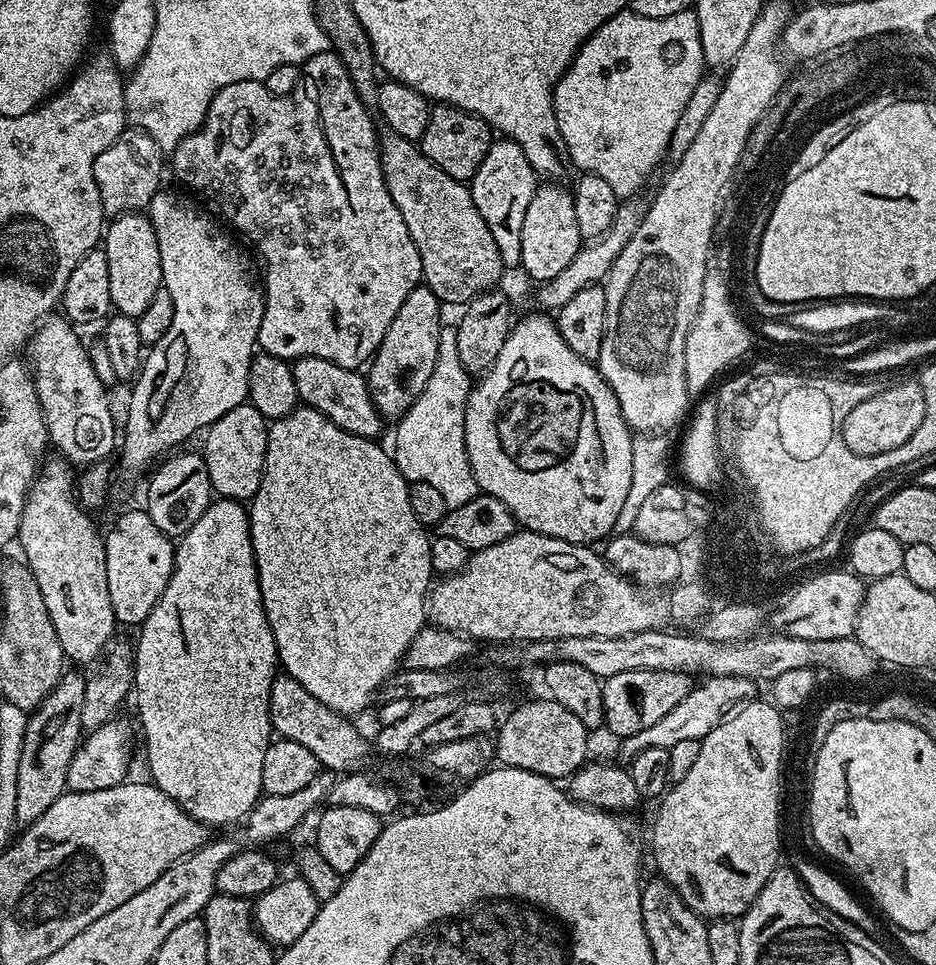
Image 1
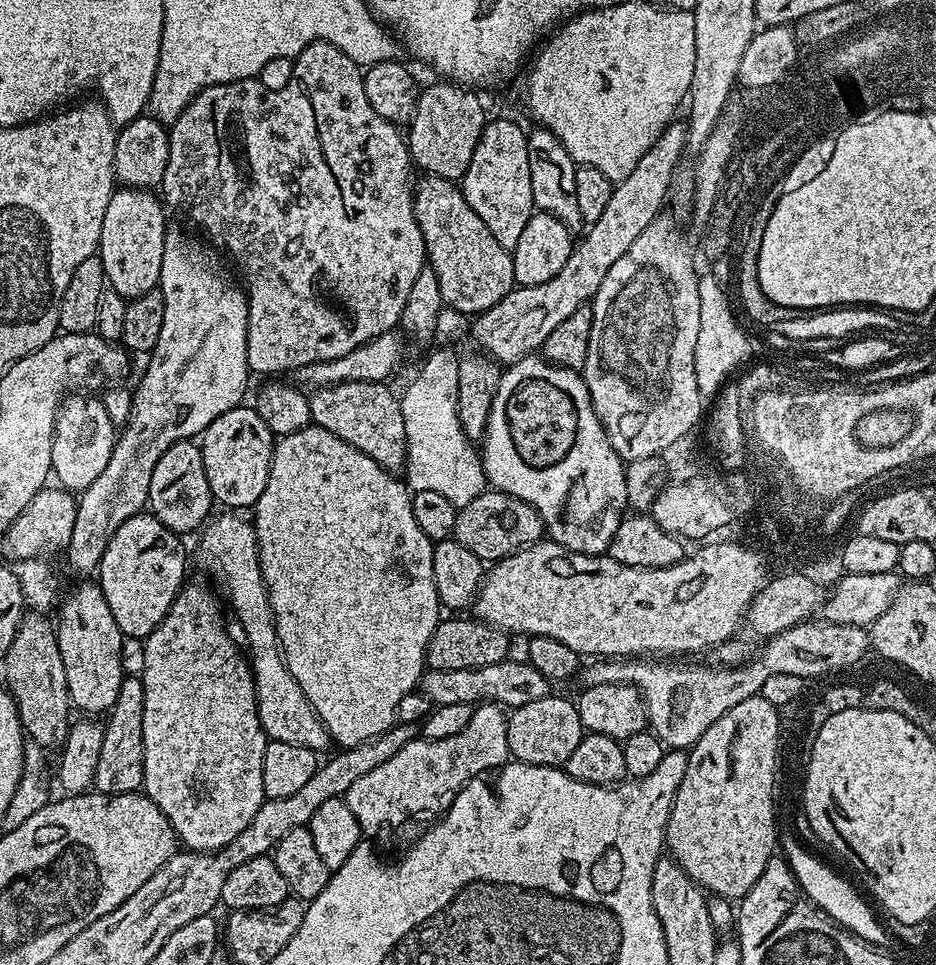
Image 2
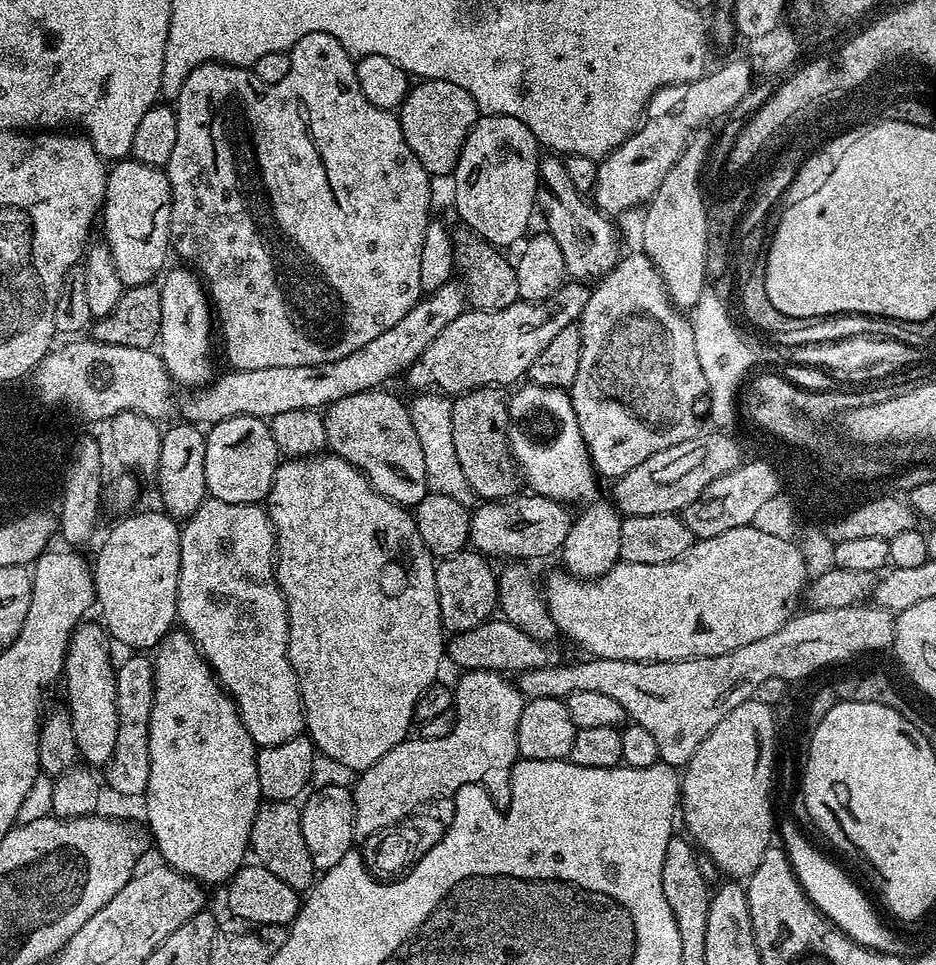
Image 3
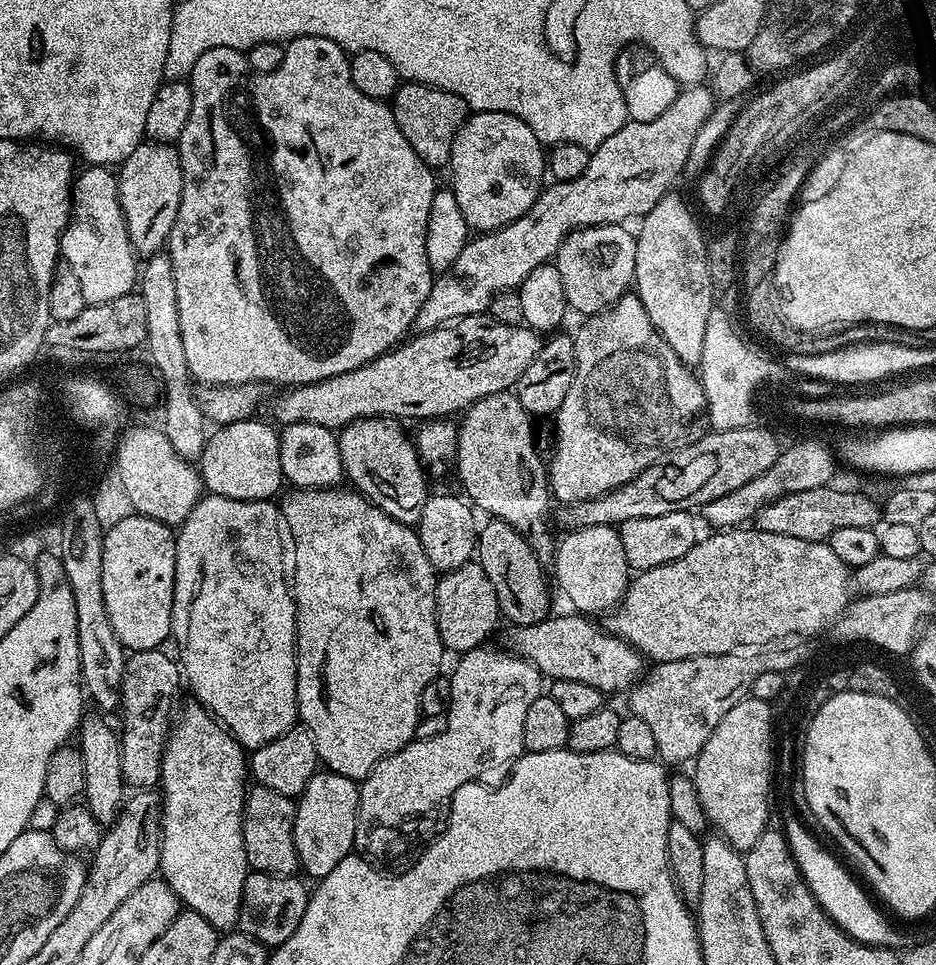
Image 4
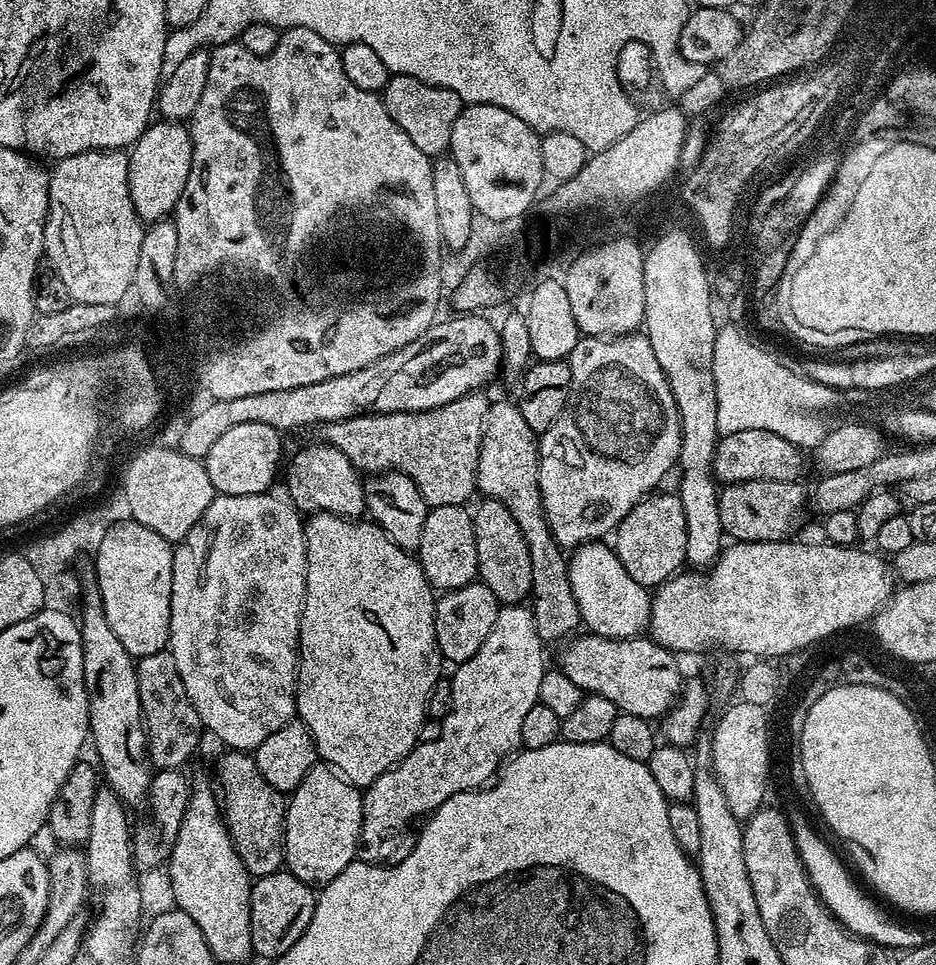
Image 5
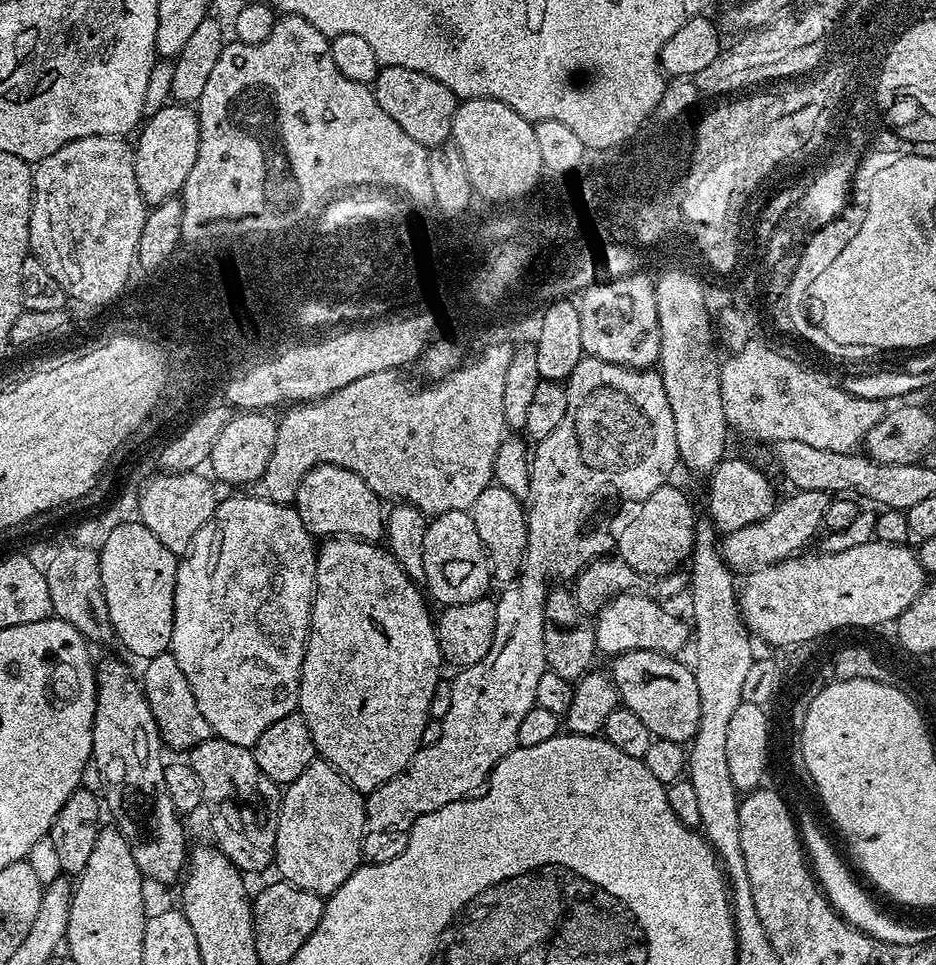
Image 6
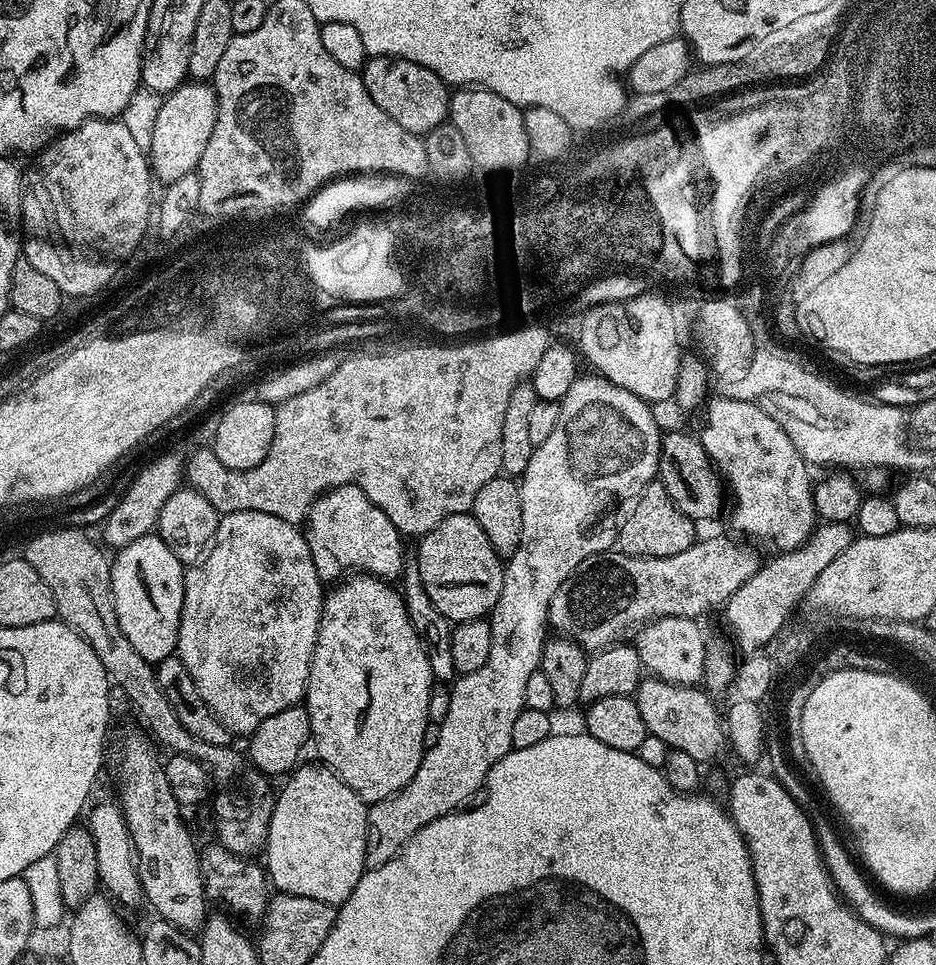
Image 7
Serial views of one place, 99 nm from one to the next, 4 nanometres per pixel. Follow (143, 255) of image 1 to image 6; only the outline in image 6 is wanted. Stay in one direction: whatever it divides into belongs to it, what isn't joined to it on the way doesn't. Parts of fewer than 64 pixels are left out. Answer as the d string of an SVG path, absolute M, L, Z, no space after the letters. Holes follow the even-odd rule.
M169 102L143 121L136 138L134 174L138 174L138 190L142 190L144 203L155 206L172 197L179 197L183 193L186 178L190 178L194 158L198 158L199 115L187 104Z

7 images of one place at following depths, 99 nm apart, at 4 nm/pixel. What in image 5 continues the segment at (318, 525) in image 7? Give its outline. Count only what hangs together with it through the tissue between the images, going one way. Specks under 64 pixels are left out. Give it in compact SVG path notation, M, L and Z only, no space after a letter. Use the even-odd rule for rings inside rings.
M319 442L308 444L300 448L292 456L292 461L287 461L288 492L291 503L301 513L315 514L329 512L335 516L356 518L365 511L364 480L361 473L352 465L350 458L342 454L333 444Z

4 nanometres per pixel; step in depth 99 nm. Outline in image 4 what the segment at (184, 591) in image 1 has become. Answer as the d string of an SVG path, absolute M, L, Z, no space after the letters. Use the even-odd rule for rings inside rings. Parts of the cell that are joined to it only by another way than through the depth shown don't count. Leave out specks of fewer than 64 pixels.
M189 702L171 721L162 758L159 875L189 912L202 914L217 930L239 925L242 886L249 874L244 845L244 800L250 787L250 760L232 733L201 704Z

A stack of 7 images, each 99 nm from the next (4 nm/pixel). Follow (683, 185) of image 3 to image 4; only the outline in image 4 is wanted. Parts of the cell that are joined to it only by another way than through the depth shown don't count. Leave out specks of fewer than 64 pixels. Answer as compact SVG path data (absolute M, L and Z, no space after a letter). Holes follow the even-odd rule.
M672 194L664 195L639 221L636 238L635 293L646 306L650 322L666 338L682 363L699 365L702 358L702 338L706 338L708 311L708 279L704 269L704 253L700 236L689 220L683 204Z

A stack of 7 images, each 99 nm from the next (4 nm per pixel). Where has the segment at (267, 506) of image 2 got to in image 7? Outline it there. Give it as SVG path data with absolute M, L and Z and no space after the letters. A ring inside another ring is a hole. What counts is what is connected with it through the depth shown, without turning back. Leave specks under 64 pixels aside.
M362 574L349 577L347 580L337 583L324 597L324 613L320 616L320 629L318 638L314 646L314 654L310 662L310 678L308 679L308 689L303 698L303 703L308 710L310 718L310 730L312 731L311 743L316 744L316 752L319 763L328 765L336 775L350 786L362 798L364 803L371 806L398 794L410 778L414 778L414 770L424 757L425 746L422 742L422 734L426 731L426 726L430 722L428 719L428 707L430 706L430 690L434 683L434 677L430 670L430 658L414 630L414 626L408 617L408 611L404 605L404 597L399 591L392 589L393 585L376 576Z

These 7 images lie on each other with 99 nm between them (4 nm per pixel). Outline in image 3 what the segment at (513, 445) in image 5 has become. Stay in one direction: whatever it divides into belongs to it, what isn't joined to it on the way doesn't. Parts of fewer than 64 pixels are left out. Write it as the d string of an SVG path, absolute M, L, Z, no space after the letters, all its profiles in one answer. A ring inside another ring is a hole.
M485 386L472 392L457 395L452 403L454 451L458 456L458 465L462 466L462 474L469 482L475 495L481 501L507 501L517 495L518 469L512 455L512 445L508 435L508 402L510 396L503 387Z

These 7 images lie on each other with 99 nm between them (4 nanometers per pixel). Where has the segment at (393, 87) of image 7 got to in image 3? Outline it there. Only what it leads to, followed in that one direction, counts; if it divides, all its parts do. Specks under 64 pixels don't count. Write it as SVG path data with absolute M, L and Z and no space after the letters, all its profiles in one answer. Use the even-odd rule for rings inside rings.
M420 80L409 87L406 98L400 103L398 115L406 146L414 150L414 158L422 162L429 177L451 177L462 154L462 146L478 119L474 98L470 98L462 86L454 86L454 82Z

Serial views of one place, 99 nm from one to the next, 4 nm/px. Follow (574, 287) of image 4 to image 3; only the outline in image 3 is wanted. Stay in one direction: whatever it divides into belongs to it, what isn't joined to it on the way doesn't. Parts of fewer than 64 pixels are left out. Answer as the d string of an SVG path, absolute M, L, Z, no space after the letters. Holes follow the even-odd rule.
M548 154L541 159L540 188L536 191L536 202L539 211L544 211L544 220L548 223L545 224L546 231L562 249L562 262L566 262L566 273L573 281L596 282L616 267L622 258L622 251L616 241L616 228L612 225L615 223L589 203L576 189L574 182L570 182L566 166L559 155Z

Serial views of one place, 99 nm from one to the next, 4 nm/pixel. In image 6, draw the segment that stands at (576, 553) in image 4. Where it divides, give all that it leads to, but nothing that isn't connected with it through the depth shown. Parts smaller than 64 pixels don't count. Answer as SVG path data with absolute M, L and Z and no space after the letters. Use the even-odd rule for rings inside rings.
M629 590L611 599L604 600L595 613L596 646L601 653L616 655L630 650L654 650L668 656L676 656L690 644L690 624L687 619L679 620L672 612L667 612L656 600L639 596L639 591Z

